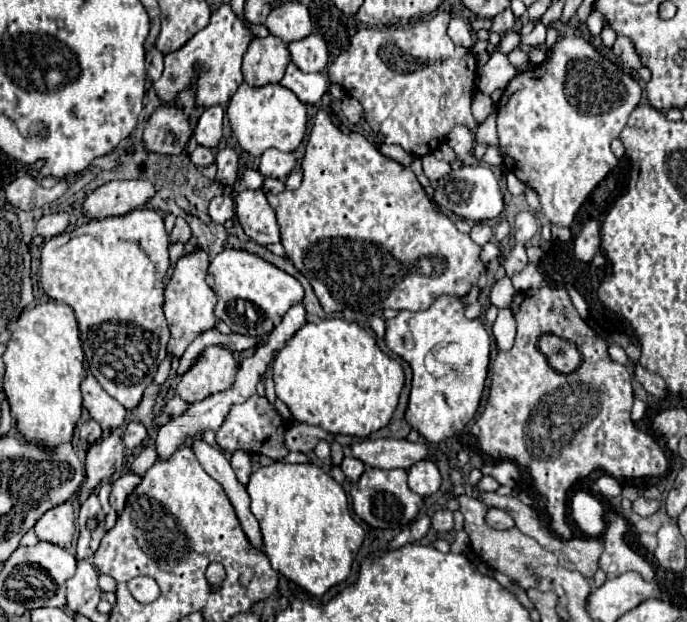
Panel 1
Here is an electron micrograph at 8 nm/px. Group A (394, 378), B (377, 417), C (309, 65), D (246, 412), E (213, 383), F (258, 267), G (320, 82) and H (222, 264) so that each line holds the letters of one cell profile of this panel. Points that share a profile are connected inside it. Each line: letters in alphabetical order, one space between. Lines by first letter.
A B
C
D
E
F H
G

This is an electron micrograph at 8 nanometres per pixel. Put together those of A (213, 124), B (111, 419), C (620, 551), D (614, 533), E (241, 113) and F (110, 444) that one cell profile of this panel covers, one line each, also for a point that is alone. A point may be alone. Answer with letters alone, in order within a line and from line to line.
A
B
C D
E
F

